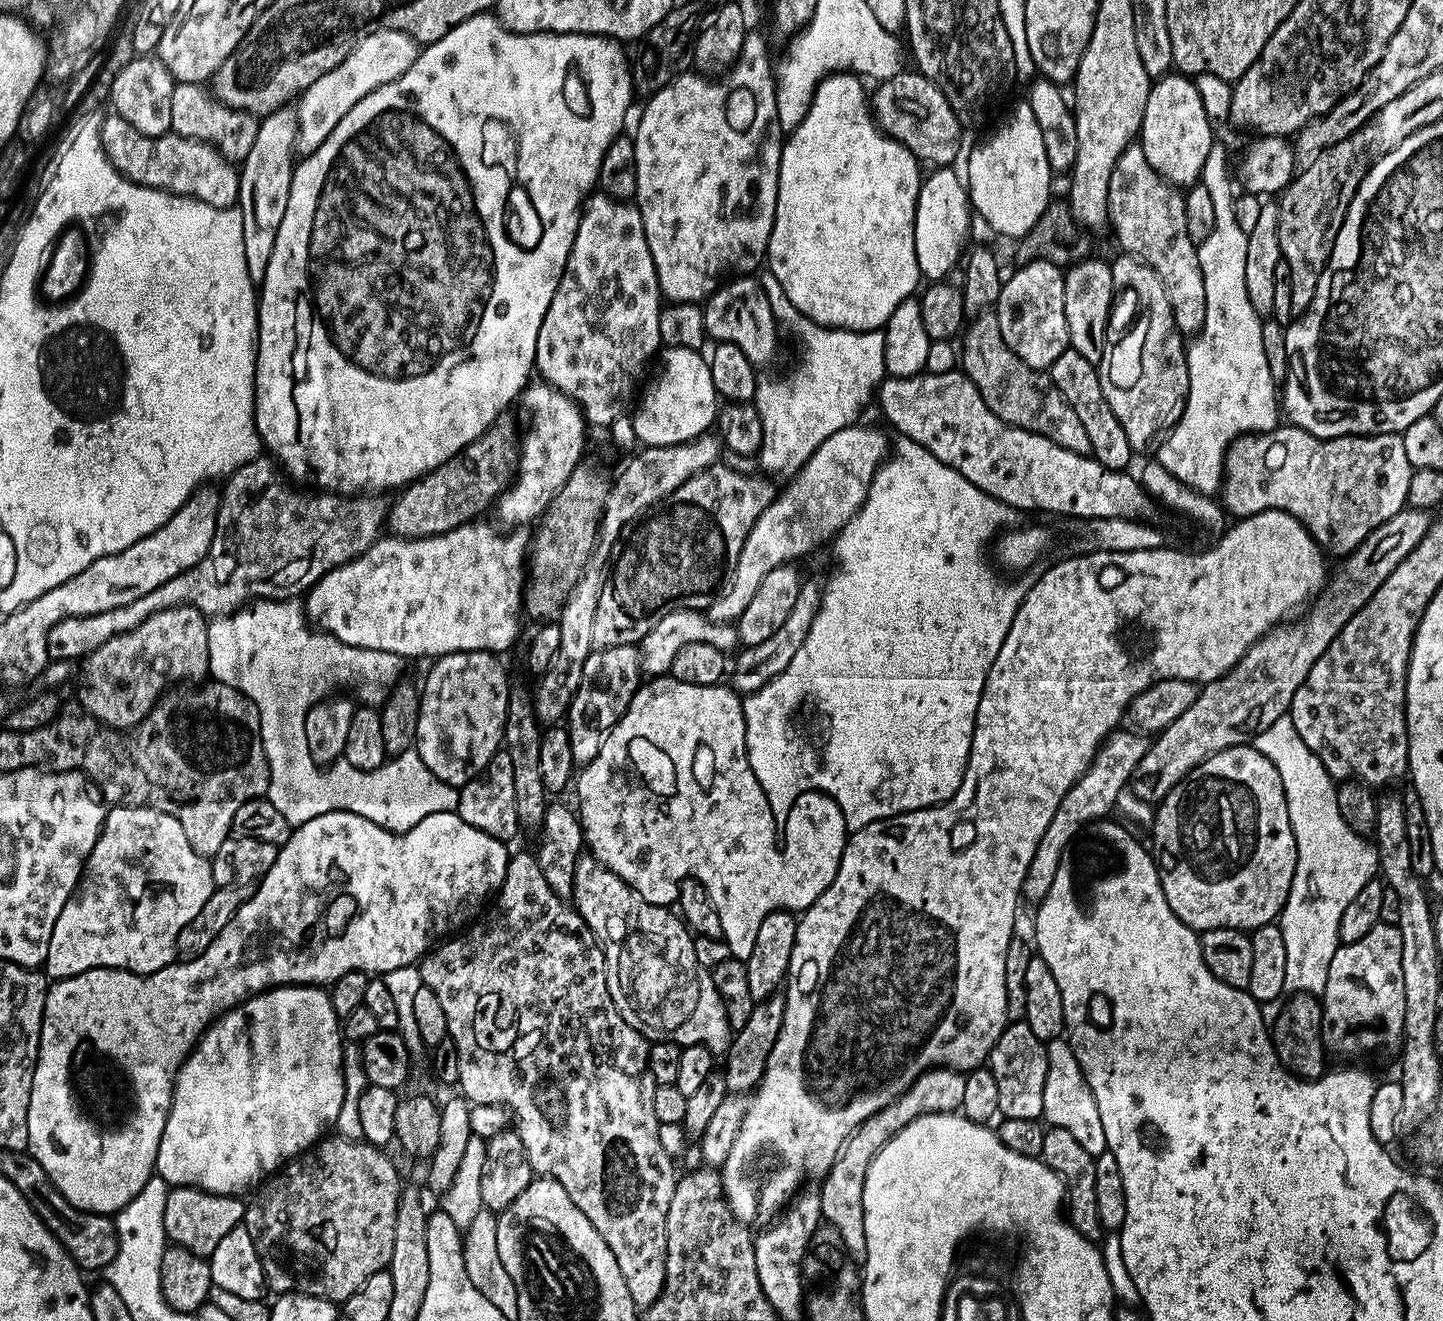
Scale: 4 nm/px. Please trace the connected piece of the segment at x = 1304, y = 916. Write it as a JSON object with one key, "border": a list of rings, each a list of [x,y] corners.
{"border":[[[1286,714],[1278,718],[1278,722],[1266,726],[1266,730],[1256,736],[1254,746],[1274,762],[1278,778],[1282,778],[1286,810],[1290,814],[1296,843],[1294,878],[1278,917],[1282,939],[1286,942],[1284,986],[1292,994],[1307,992],[1319,997],[1326,990],[1330,961],[1341,945],[1338,925],[1342,922],[1342,914],[1346,914],[1346,906],[1350,906],[1362,886],[1377,879],[1380,859],[1371,839],[1346,826],[1346,818],[1338,810],[1337,781],[1333,780],[1318,754],[1298,738],[1291,715]]]}

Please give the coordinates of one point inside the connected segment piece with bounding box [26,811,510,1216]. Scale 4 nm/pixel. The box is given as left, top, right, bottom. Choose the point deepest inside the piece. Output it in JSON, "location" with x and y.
{"location":[345,895]}

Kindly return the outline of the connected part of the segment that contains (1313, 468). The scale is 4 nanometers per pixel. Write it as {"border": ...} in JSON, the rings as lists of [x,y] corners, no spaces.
{"border":[[[1278,426],[1269,432],[1258,432],[1246,436],[1240,436],[1228,448],[1228,453],[1224,459],[1224,478],[1222,481],[1222,504],[1229,513],[1233,512],[1233,517],[1243,518],[1253,516],[1262,510],[1282,510],[1286,514],[1290,514],[1294,518],[1298,518],[1298,522],[1302,522],[1304,529],[1316,539],[1317,544],[1325,553],[1347,557],[1349,552],[1359,546],[1370,533],[1378,526],[1382,526],[1382,522],[1386,522],[1390,518],[1394,518],[1394,514],[1398,514],[1408,503],[1408,491],[1410,490],[1410,478],[1414,469],[1410,458],[1406,458],[1406,446],[1404,445],[1403,435],[1395,432],[1383,432],[1377,436],[1339,436],[1338,438],[1330,438],[1323,440],[1314,434],[1310,434],[1301,428],[1293,428],[1291,426]]]}

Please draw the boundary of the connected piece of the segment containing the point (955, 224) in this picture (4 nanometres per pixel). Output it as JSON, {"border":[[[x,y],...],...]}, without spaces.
{"border":[[[953,167],[939,168],[930,172],[921,181],[918,202],[915,208],[915,232],[914,246],[915,254],[918,259],[920,275],[923,279],[930,282],[940,282],[947,279],[948,274],[959,265],[963,257],[966,245],[964,242],[968,234],[970,226],[970,218],[972,219],[972,207],[970,194],[967,185],[963,179],[954,172]]]}

